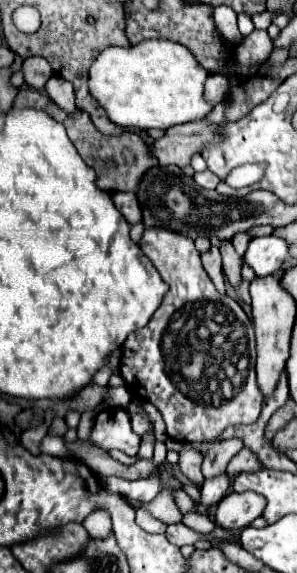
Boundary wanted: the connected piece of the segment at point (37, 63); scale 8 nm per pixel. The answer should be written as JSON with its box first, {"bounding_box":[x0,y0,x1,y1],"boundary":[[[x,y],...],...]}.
{"bounding_box":[22,57,54,89],"boundary":[[[42,57],[26,59],[24,65],[22,65],[22,73],[24,73],[24,81],[34,89],[44,87],[44,83],[54,75],[50,63],[46,59],[42,59]]]}

